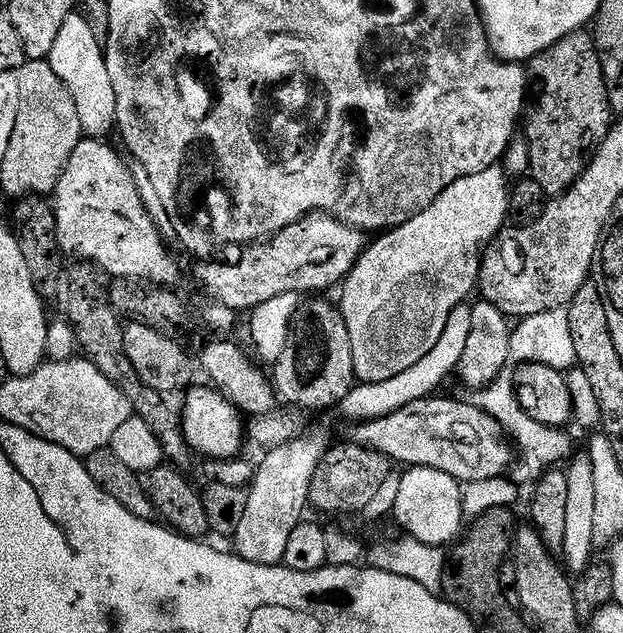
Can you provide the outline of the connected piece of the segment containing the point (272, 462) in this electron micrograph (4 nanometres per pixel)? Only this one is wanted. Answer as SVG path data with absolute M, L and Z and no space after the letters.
M297 435L295 440L265 451L264 461L258 464L256 476L247 489L246 514L234 537L235 555L246 562L271 568L283 565L290 534L305 519L304 511L310 508L310 486L314 474L319 472L330 449L324 436Z

